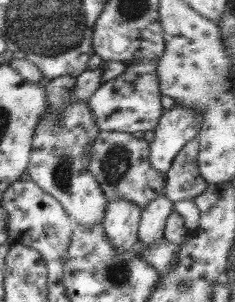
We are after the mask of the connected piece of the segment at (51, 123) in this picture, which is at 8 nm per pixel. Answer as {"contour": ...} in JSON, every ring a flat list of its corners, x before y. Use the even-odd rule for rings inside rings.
{"contour":[[63,75,51,79,45,85,49,109,42,116,31,140,31,154,27,170,30,179,66,210,70,219,83,227,101,223,108,200,88,169,90,146,101,129,95,124,94,116,86,101,71,97,76,78]]}

